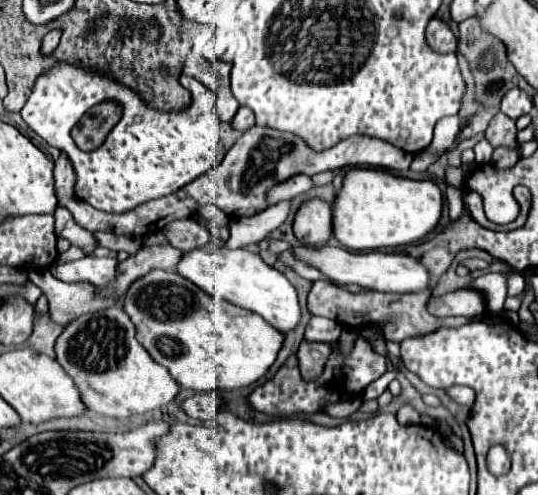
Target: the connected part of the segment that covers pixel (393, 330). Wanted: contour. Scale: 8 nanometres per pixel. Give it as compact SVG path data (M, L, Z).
M320 279L312 284L310 295L308 295L308 311L312 315L324 315L328 319L338 321L344 327L352 327L352 329L360 329L366 327L368 321L370 323L380 323L382 325L382 333L388 341L404 341L408 337L416 337L416 335L426 335L430 331L436 331L442 325L448 327L458 327L464 325L472 319L466 317L450 317L450 319L436 319L426 311L426 301L432 297L432 293L383 293L380 291L362 291L362 293L350 293L338 285L334 285L326 279Z

